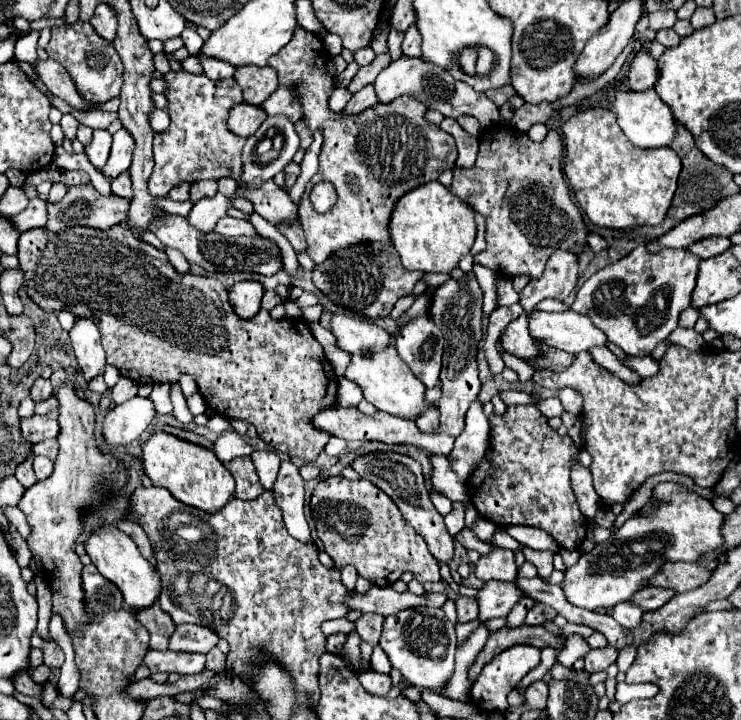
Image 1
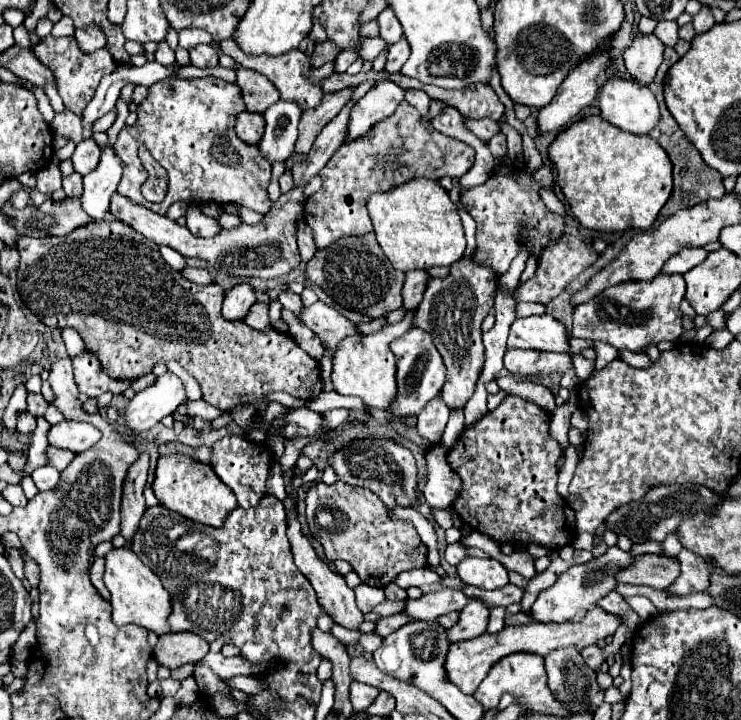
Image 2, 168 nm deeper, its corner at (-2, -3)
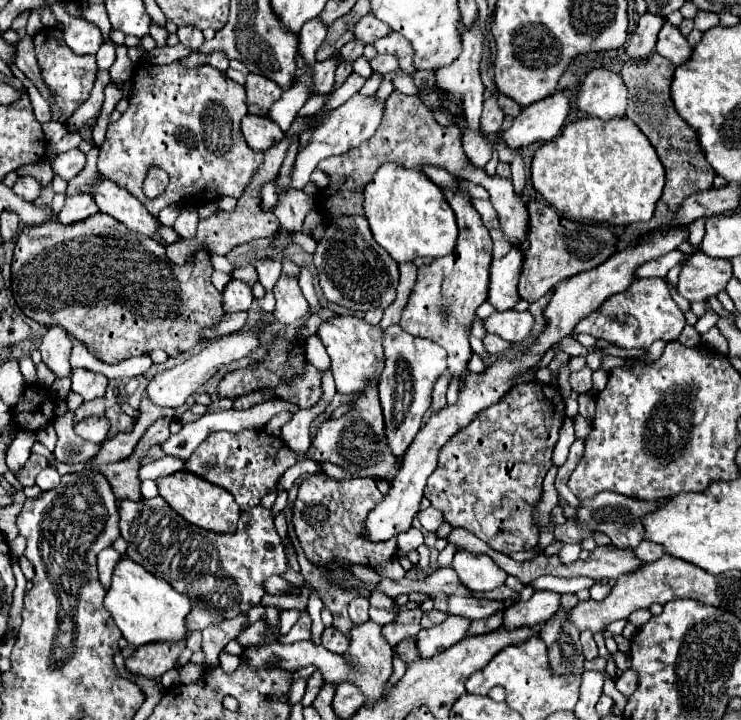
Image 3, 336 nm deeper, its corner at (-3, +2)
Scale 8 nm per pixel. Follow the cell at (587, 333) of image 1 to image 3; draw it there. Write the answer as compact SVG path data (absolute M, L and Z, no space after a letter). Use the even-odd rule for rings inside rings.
M504 310L504 312L492 312L484 320L484 328L490 334L500 336L506 342L524 342L530 336L532 330L532 314L530 312L516 312L516 310Z

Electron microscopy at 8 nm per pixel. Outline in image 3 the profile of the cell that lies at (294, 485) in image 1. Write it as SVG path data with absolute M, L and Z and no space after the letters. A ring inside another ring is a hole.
M372 620L364 622L362 626L352 628L350 638L352 638L352 642L350 642L350 648L346 650L344 658L350 662L352 674L344 682L350 682L356 688L360 688L360 692L364 694L366 700L380 698L384 694L384 684L392 676L392 646L382 636L382 626Z

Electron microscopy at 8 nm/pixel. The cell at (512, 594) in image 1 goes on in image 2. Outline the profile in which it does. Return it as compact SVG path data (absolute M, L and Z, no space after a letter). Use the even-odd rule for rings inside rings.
M469 597L469 603L461 611L459 623L449 629L449 641L457 643L457 641L473 639L473 637L479 637L481 633L485 633L485 625L489 623L491 609L493 607L489 607L483 599Z

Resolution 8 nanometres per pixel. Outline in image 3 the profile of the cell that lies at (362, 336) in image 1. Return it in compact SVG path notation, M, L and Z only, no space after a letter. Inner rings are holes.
M282 272L274 286L274 298L276 298L276 308L274 308L274 318L292 324L298 318L306 316L308 312L308 302L298 286L298 276L288 276Z

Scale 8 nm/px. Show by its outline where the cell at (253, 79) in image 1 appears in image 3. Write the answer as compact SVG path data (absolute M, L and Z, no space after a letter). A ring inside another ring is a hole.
M260 74L246 76L246 96L248 96L248 112L256 116L266 116L270 106L282 96L282 88Z

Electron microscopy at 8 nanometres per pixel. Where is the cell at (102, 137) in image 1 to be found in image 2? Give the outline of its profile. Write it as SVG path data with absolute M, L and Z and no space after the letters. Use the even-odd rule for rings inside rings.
M89 137L77 145L75 153L71 155L71 161L73 161L73 167L77 173L87 175L97 167L99 157L101 157L101 147L97 145L97 141L93 137Z

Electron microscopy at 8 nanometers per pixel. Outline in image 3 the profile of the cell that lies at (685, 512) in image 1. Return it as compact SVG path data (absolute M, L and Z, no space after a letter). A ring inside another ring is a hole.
M534 592L534 596L530 600L516 602L504 610L502 628L518 630L518 628L532 628L532 626L544 624L552 618L552 614L554 614L554 610L558 610L558 606L560 606L560 594Z

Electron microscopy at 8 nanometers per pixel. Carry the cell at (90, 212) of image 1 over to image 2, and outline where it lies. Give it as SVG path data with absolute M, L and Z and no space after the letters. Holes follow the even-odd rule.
M65 197L63 201L47 199L39 207L25 207L21 211L13 209L7 201L3 211L15 219L21 235L27 237L51 237L51 235L67 235L77 227L91 223L93 219L83 211L81 197Z

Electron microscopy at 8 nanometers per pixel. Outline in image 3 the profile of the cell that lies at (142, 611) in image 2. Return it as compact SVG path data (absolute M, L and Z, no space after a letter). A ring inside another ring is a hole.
M122 556L112 578L112 586L106 592L104 600L106 610L112 614L122 636L132 646L142 646L150 642L182 642L186 638L186 616L192 610L192 604L186 596L176 592L166 580L156 578L128 556Z

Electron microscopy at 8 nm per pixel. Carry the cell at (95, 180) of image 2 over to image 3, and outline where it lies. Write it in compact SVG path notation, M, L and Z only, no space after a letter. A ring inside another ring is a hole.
M78 194L78 196L66 198L66 204L58 214L58 222L74 224L84 218L90 218L96 212L98 212L98 208L94 206L94 198L90 198L90 194Z

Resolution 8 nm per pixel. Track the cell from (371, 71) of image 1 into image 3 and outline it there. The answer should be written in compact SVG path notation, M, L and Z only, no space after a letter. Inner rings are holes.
M296 118L290 126L290 130L286 132L286 138L282 142L278 142L278 146L270 148L264 152L264 162L262 166L258 168L258 172L252 176L252 180L248 182L248 186L244 188L244 194L238 198L238 204L232 212L216 212L214 216L206 218L206 220L200 220L200 226L198 226L198 232L196 236L192 238L192 244L198 248L200 244L206 246L206 250L210 250L210 254L228 254L230 250L234 250L236 246L242 246L242 244L248 244L250 240L256 240L256 238L270 238L278 232L278 218L274 214L266 214L264 210L258 210L258 186L262 186L262 182L268 182L268 178L274 178L274 174L280 172L280 164L286 156L286 148L288 148L288 142L290 142L290 136L292 134L302 134L306 128L306 118Z

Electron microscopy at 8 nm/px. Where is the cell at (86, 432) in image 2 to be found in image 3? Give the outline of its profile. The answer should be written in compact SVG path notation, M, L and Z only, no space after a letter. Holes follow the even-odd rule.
M88 416L74 426L74 432L90 442L104 442L108 430L110 430L110 422L106 416Z

